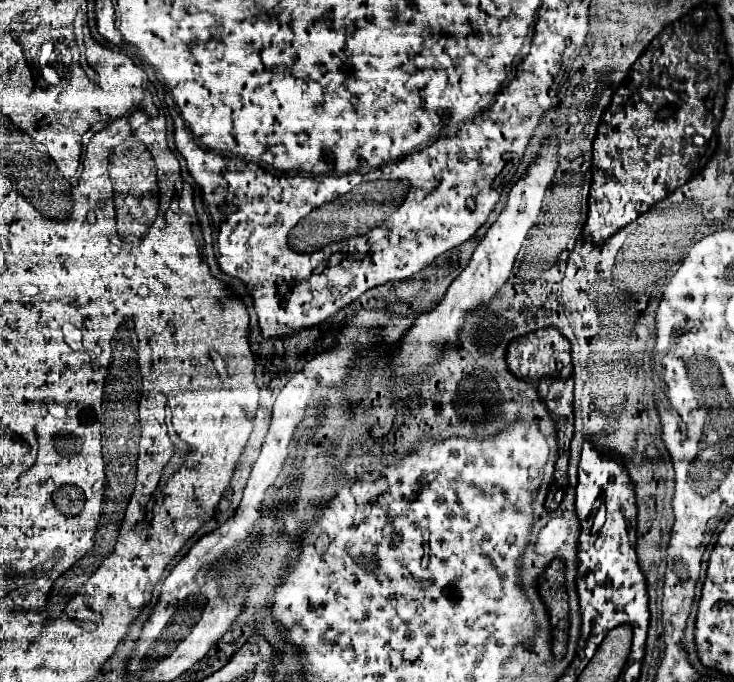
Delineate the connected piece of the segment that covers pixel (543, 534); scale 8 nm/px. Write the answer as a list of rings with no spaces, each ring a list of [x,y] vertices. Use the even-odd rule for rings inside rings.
[[[554,517],[550,519],[540,531],[538,531],[538,539],[534,543],[534,553],[538,555],[550,555],[556,553],[558,547],[564,543],[566,539],[566,525],[562,517]]]

